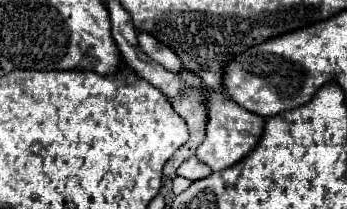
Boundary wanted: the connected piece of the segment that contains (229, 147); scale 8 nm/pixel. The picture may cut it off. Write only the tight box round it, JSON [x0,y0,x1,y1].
[196,91,264,171]

